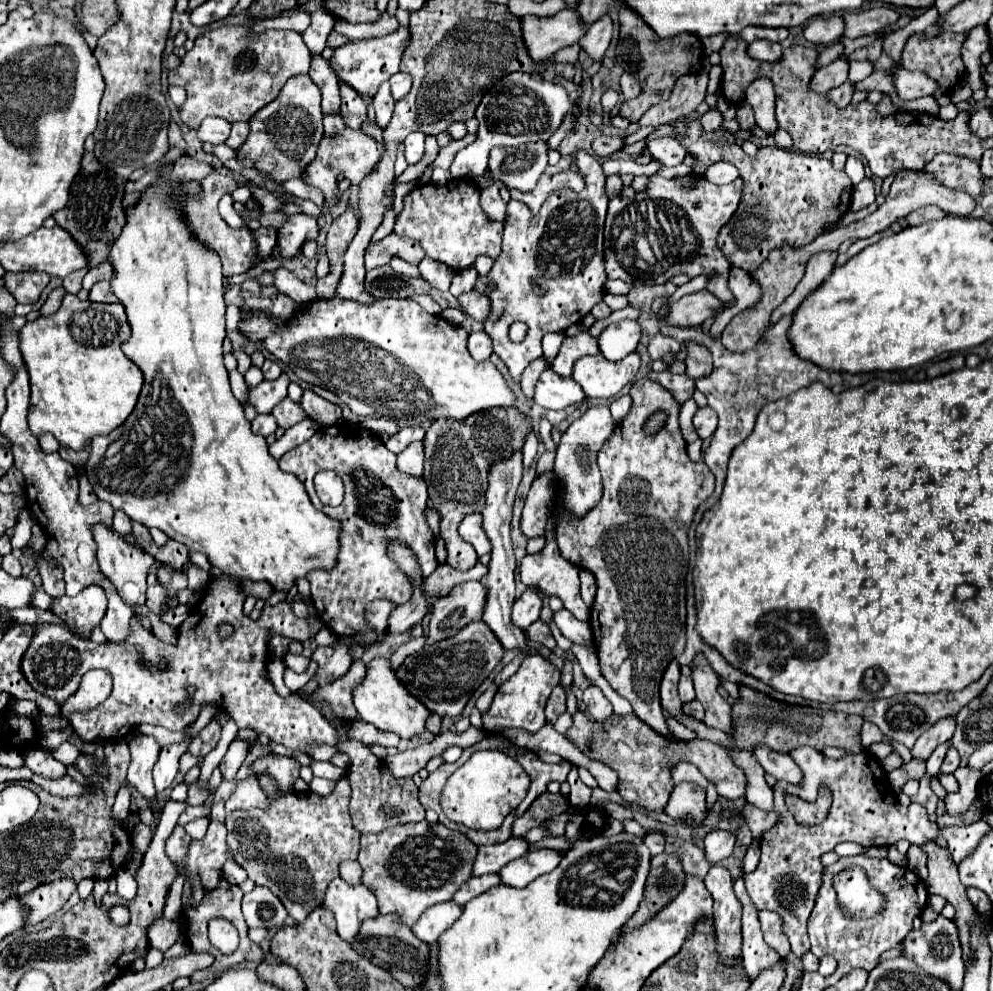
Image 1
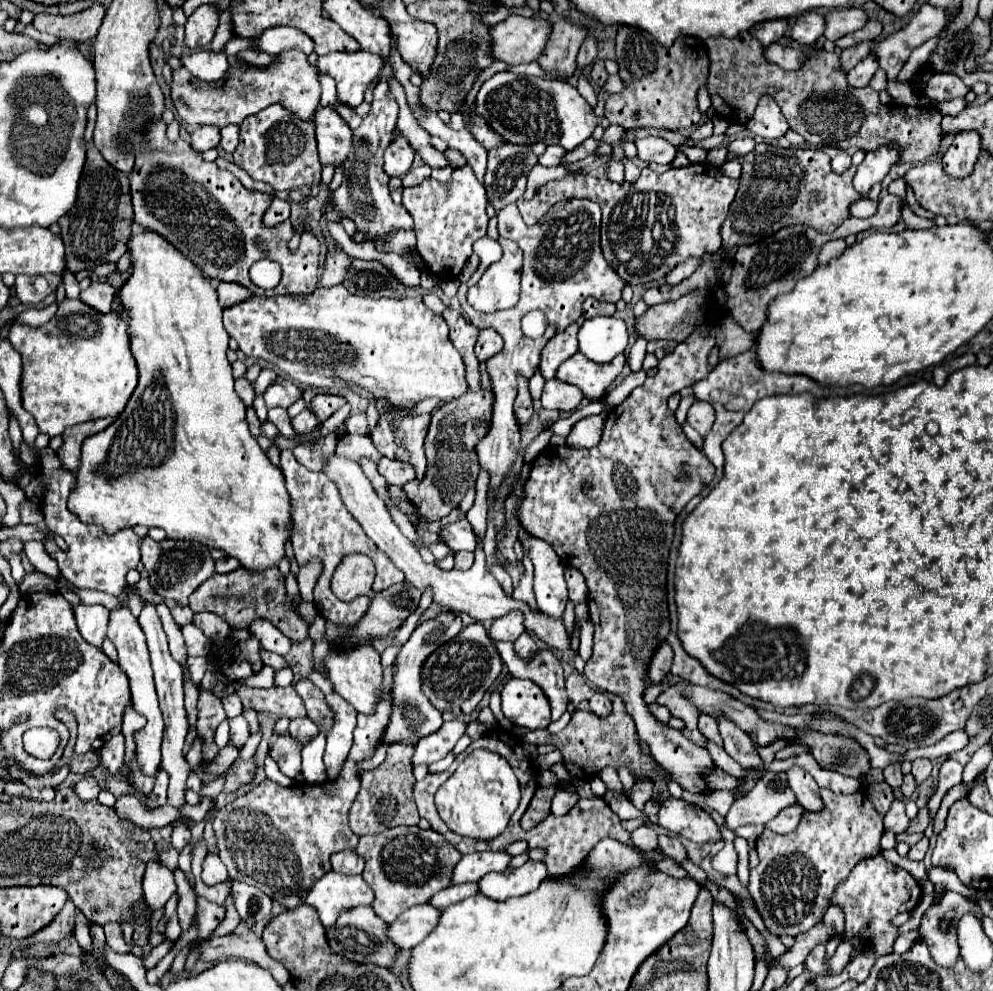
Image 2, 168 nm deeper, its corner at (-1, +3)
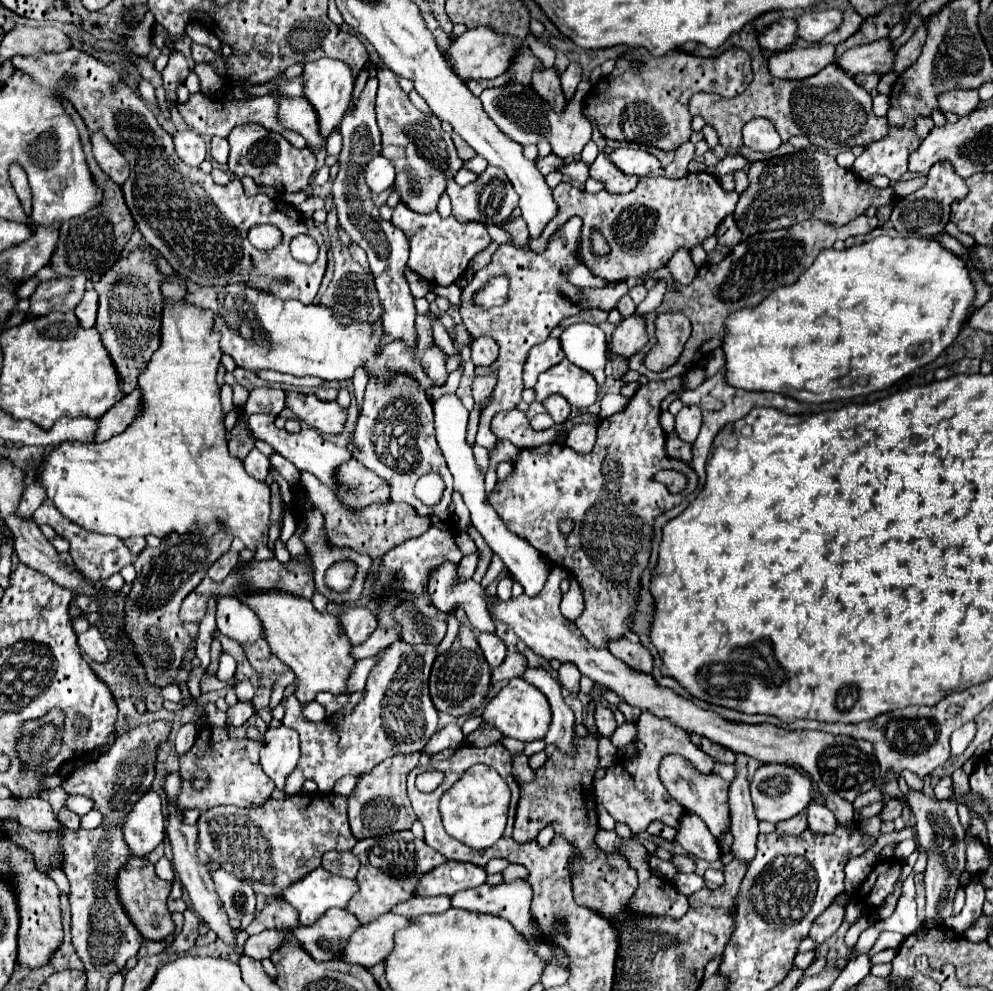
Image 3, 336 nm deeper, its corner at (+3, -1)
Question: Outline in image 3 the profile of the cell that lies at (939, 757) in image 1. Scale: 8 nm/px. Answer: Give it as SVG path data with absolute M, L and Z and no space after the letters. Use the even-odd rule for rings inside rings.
M966 722L962 728L958 728L956 732L952 732L952 738L950 738L950 756L960 756L968 744L972 742L974 738L974 732L976 732L976 726L974 722Z

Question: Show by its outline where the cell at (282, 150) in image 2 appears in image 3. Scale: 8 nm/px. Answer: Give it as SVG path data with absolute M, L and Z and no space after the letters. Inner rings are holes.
M242 124L232 128L228 168L238 178L250 176L258 186L270 186L278 192L298 192L308 188L310 176L316 172L316 156L310 148L292 148L278 132L268 132L260 124Z

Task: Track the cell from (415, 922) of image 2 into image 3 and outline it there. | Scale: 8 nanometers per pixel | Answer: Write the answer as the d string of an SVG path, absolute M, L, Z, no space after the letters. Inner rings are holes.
M390 912L376 918L370 924L360 926L348 940L348 946L344 950L344 960L362 964L366 968L384 962L388 958L388 952L392 950L396 932L400 928L406 928L410 920L412 918Z

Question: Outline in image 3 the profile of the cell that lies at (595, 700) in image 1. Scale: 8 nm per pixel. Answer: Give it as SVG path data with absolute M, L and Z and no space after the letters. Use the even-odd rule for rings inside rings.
M596 706L594 720L596 720L596 728L602 732L602 736L612 736L612 732L616 730L614 712L608 706Z

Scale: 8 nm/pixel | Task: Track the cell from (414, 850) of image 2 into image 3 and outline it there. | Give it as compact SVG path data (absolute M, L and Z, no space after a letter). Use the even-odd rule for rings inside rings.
M410 830L358 840L352 852L360 860L360 870L356 876L360 890L348 902L346 910L352 912L362 924L368 924L368 920L376 920L376 916L392 912L396 904L410 900L416 890L416 880L420 880L424 872L430 872L432 868L438 868L446 862L446 858L440 852L430 848L424 840L414 838Z

